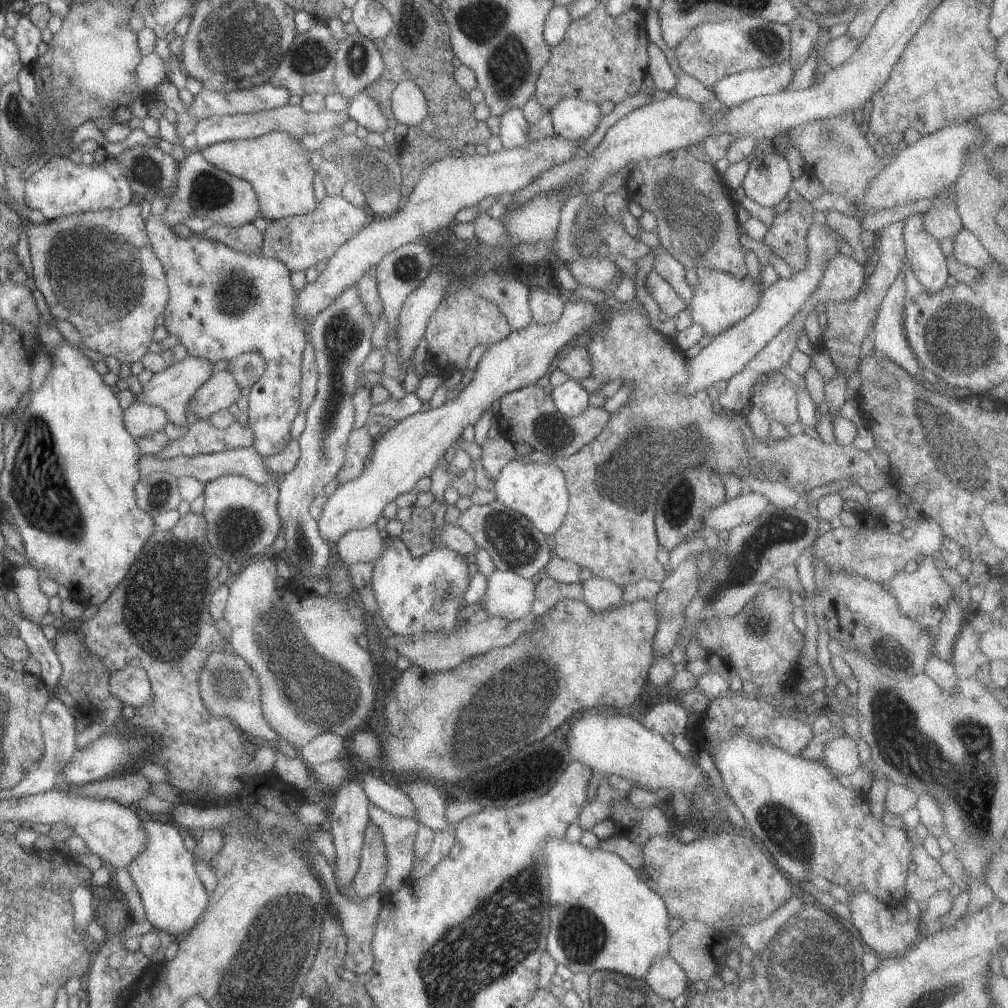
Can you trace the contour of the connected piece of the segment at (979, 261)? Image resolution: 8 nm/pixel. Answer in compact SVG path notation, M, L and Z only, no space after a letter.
M962 228L954 234L954 237L951 257L955 261L963 266L980 270L991 264L992 258L989 253L970 230Z

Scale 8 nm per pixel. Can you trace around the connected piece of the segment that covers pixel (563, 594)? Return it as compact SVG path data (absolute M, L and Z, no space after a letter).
M542 577L535 584L535 596L530 606L529 616L539 618L552 608L559 600L579 600L581 598L581 584L557 582L549 577Z

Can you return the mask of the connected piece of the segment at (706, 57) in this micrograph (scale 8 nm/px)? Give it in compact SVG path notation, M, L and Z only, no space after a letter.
M742 16L734 21L707 18L688 28L685 38L672 49L681 72L711 89L721 77L731 73L785 62L790 51L789 28L786 24L769 22L758 16Z

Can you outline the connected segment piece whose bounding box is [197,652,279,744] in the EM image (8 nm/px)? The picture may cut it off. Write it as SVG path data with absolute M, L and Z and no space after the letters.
M211 652L205 658L201 674L197 679L198 690L203 706L209 710L212 717L223 717L236 726L244 736L254 744L276 744L278 736L263 720L260 711L259 687L249 667L236 654L227 652Z

